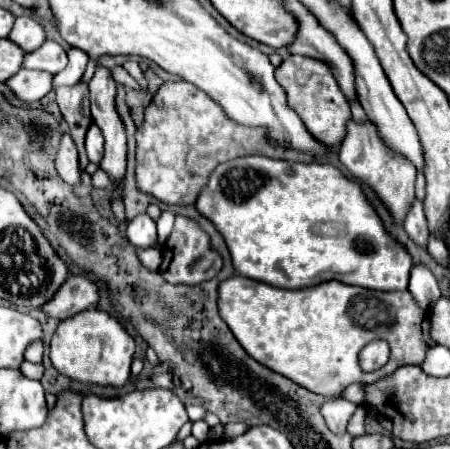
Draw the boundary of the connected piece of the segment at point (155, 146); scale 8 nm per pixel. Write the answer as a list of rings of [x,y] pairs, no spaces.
[[[165,82],[145,108],[145,124],[137,132],[137,188],[169,204],[193,204],[215,166],[253,154],[311,162],[309,154],[271,144],[265,128],[251,128],[231,120],[217,102],[211,102],[191,82]]]

